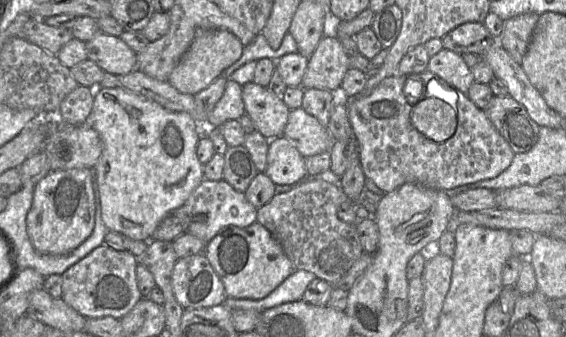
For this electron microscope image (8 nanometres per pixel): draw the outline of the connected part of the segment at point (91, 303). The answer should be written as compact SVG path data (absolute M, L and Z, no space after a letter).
M101 244L61 274L61 299L86 319L110 316L120 320L142 299L136 282L137 265L130 252Z

